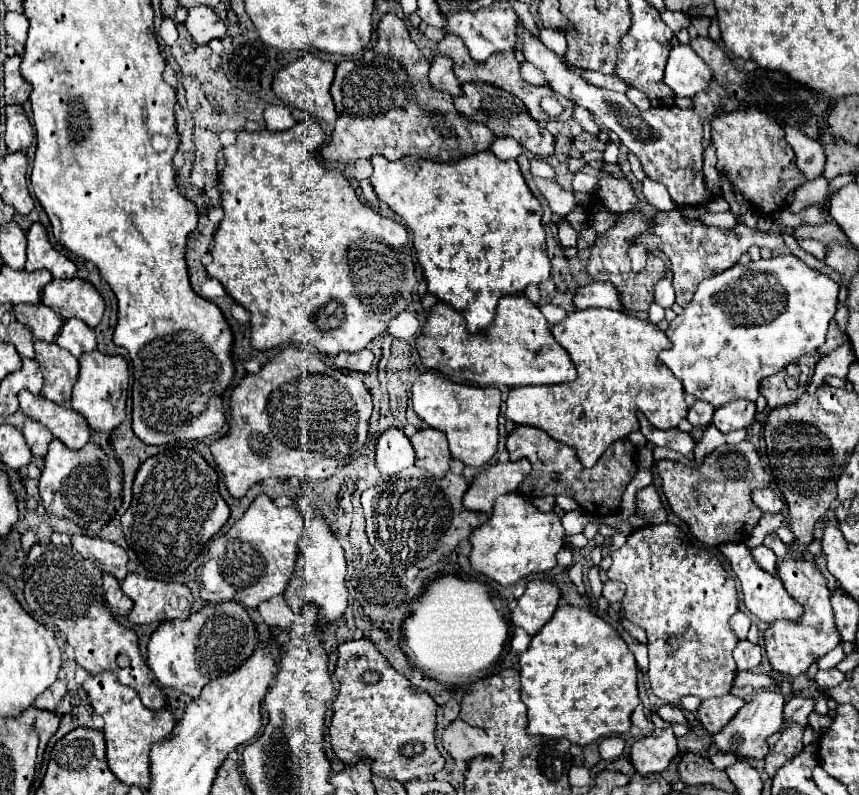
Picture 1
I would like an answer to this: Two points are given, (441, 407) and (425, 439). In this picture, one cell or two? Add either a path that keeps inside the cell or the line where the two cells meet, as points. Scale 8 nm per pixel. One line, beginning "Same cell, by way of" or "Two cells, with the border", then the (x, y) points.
Two cells, with the border (429, 427), (432, 427), (433, 429), (438, 429), (447, 436), (449, 451), (451, 452), (452, 458)

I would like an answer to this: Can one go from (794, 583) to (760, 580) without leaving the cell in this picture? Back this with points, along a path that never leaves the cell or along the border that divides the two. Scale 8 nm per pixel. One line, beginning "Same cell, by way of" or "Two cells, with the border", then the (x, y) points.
Two cells, with the border (767, 626), (778, 620), (797, 622), (803, 614), (803, 606), (787, 593), (783, 581), (777, 575)

